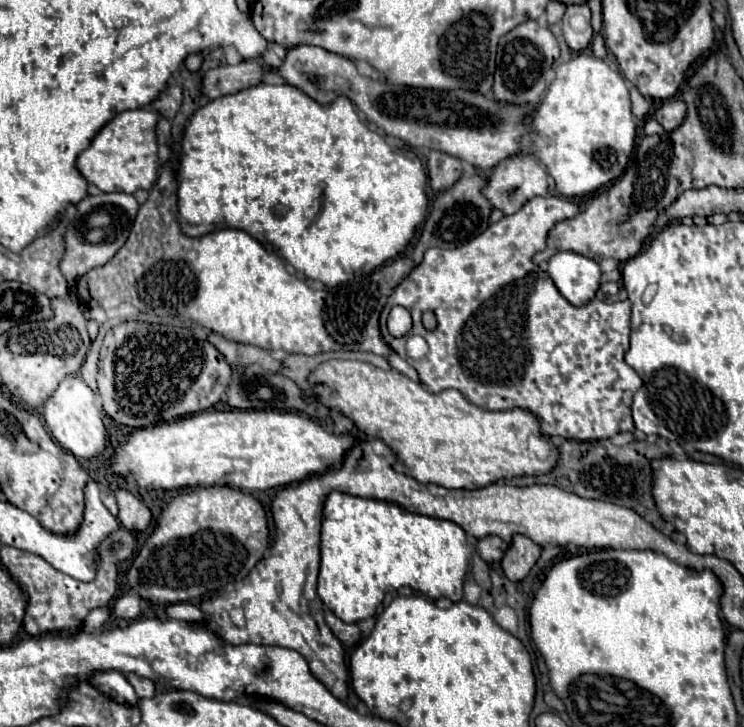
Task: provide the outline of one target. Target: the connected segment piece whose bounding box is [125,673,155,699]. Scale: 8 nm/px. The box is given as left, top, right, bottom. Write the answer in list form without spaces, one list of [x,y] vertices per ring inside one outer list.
[[[125,673],[125,677],[127,677],[127,681],[135,687],[137,695],[139,695],[141,699],[147,699],[147,697],[153,697],[153,695],[155,695],[155,685],[153,685],[153,681],[147,681],[145,677],[135,677],[135,673]]]

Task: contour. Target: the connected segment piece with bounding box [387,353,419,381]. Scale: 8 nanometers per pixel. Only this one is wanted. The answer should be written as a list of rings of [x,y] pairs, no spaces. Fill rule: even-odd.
[[[389,353],[387,355],[387,361],[389,361],[389,365],[395,369],[395,371],[399,371],[399,373],[403,373],[403,375],[407,375],[409,379],[413,379],[413,381],[419,381],[419,377],[417,377],[417,371],[405,361],[405,359],[401,359],[397,353]]]

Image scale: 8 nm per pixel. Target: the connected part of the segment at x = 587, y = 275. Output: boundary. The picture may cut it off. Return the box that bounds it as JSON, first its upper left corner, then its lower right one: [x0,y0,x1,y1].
[547,251,601,307]

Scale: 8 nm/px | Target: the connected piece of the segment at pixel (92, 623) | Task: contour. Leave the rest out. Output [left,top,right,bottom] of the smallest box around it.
[83,607,111,631]

